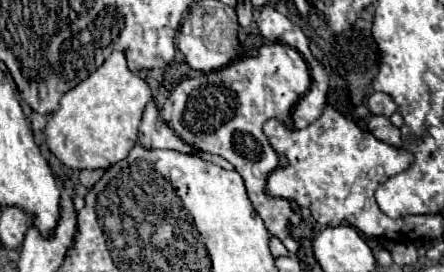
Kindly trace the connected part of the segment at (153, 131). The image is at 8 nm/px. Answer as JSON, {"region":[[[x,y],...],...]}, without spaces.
{"region":[[[151,100],[143,112],[143,120],[139,126],[139,142],[147,148],[171,148],[171,150],[179,150],[187,154],[201,152],[195,146],[189,146],[175,136],[175,132],[163,122],[155,100]]]}

